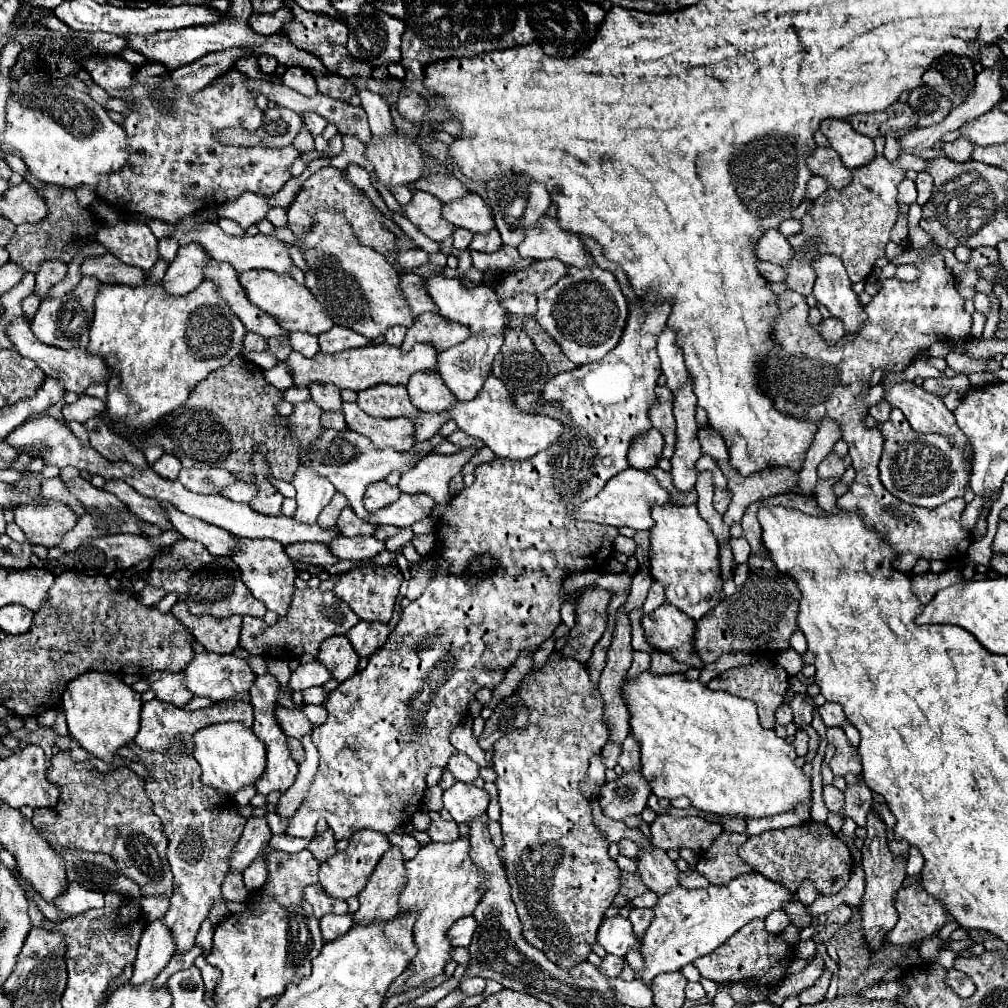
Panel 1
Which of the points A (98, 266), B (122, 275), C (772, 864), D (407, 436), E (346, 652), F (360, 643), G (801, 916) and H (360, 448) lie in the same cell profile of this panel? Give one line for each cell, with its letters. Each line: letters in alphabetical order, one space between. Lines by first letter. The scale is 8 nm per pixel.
A B
C
D
E
F
G
H

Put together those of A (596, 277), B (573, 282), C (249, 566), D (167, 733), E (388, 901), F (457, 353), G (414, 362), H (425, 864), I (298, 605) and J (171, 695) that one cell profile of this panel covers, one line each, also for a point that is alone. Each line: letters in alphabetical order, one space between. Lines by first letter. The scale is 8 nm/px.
A B
C
D
E
F
G
H
I
J

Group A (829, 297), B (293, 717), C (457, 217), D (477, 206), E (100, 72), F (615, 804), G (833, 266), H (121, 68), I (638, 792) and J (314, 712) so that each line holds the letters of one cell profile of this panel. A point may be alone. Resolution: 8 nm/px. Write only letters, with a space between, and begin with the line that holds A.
A G
B
C D
E H
F I
J

